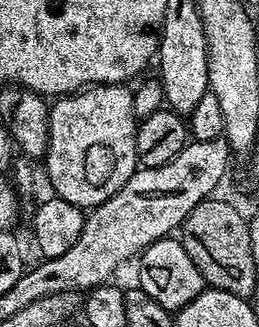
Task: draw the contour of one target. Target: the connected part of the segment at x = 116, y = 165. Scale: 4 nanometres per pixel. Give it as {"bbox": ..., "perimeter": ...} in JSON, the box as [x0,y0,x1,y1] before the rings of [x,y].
{"bbox":[42,84,138,210],"perimeter":[[[98,84],[61,96],[49,107],[50,142],[42,161],[52,192],[66,202],[93,210],[106,202],[138,169],[136,126],[131,87]]]}

